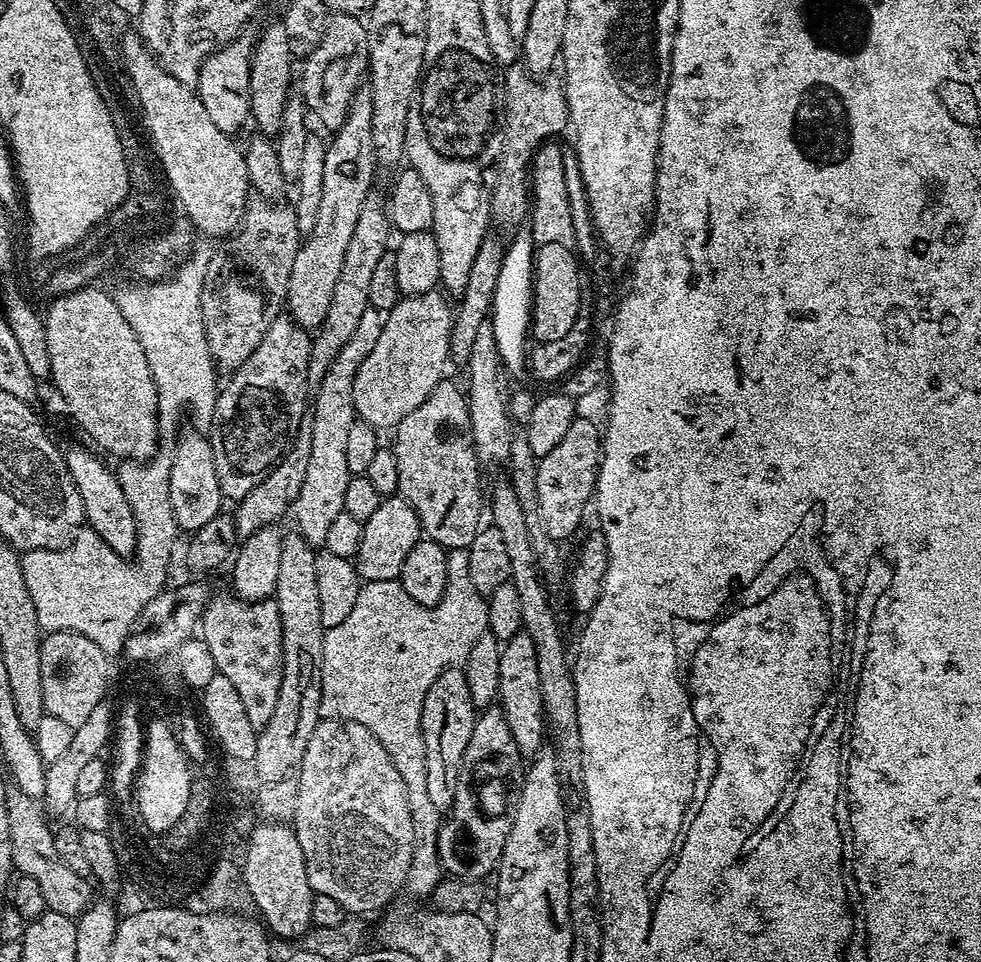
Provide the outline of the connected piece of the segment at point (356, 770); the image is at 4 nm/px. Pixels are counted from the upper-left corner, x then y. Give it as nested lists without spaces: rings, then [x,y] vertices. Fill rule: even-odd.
[[[321,719],[318,726],[306,746],[305,757],[302,760],[302,773],[298,784],[298,806],[294,806],[290,824],[298,838],[298,846],[302,846],[302,858],[306,862],[306,878],[310,878],[310,886],[315,894],[326,894],[326,898],[334,898],[344,907],[345,913],[364,914],[360,912],[376,912],[383,904],[388,904],[396,896],[396,891],[403,889],[408,883],[408,871],[412,861],[412,851],[414,850],[414,822],[410,814],[409,792],[402,779],[402,774],[394,766],[378,738],[370,733],[366,726],[361,726],[358,722],[350,722],[344,719]]]

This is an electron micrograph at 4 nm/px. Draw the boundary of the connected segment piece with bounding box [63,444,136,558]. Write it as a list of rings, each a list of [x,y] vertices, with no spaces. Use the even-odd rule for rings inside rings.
[[[76,444],[73,448],[63,449],[68,473],[78,490],[78,498],[82,498],[82,510],[87,527],[92,528],[94,534],[98,534],[98,538],[102,538],[102,542],[110,546],[110,550],[125,558],[131,557],[136,550],[134,510],[130,510],[130,502],[126,502],[126,494],[120,485],[119,475],[113,471],[111,473],[99,460],[101,457],[91,447],[88,448]]]

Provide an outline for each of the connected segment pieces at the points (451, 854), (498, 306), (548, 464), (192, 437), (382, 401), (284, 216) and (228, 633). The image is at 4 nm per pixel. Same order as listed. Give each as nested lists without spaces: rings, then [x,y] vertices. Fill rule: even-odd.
[[[499,706],[483,709],[476,717],[474,730],[470,730],[470,742],[466,742],[466,754],[462,754],[454,802],[440,826],[438,858],[441,869],[449,877],[480,882],[485,879],[483,876],[491,877],[495,873],[502,850],[506,846],[506,838],[510,838],[510,826],[514,822],[525,771],[526,758],[519,752],[518,743],[514,742],[514,737],[510,734],[509,723],[503,716],[503,710]]]
[[[529,221],[517,225],[513,232],[515,234],[512,242],[510,240],[505,247],[490,319],[494,326],[494,338],[498,345],[500,360],[504,363],[507,375],[522,382],[524,381],[522,379],[528,376],[528,354],[526,348],[524,350],[524,344],[528,342],[531,329],[536,245],[533,242],[532,225]]]
[[[577,415],[550,454],[537,459],[538,507],[542,523],[550,538],[567,542],[580,528],[584,515],[589,515],[590,505],[596,495],[596,479],[600,473],[602,428],[588,416]]]
[[[181,431],[175,437],[176,449],[170,452],[172,465],[170,466],[170,510],[174,510],[174,522],[181,533],[191,534],[202,530],[210,518],[221,515],[223,504],[226,504],[226,497],[218,486],[218,470],[214,470],[214,450],[211,439],[200,432]]]
[[[433,290],[426,294],[417,296],[405,296],[384,316],[382,334],[378,334],[378,343],[374,345],[374,350],[366,354],[366,362],[358,370],[354,378],[354,407],[359,419],[364,420],[371,428],[377,430],[395,429],[397,424],[406,418],[406,414],[411,414],[413,410],[418,410],[422,402],[438,386],[441,380],[445,379],[444,367],[449,367],[450,357],[450,330],[452,329],[452,317],[454,315],[453,305],[449,297],[443,291]]]
[[[252,198],[244,221],[208,258],[208,269],[200,295],[206,342],[217,369],[235,370],[254,354],[266,330],[285,311],[290,270],[302,243],[295,211],[284,202]]]
[[[235,594],[227,595],[213,595],[204,608],[202,639],[206,646],[210,646],[217,673],[225,676],[242,697],[242,706],[250,718],[250,726],[259,730],[273,717],[274,706],[278,703],[278,689],[282,686],[282,614],[278,614],[275,599],[242,600]]]

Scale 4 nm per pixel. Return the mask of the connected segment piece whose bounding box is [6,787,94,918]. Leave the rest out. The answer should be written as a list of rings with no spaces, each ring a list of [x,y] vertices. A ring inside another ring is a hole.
[[[15,787],[9,791],[6,798],[6,826],[10,826],[12,866],[19,875],[34,878],[34,882],[38,882],[47,911],[75,918],[94,899],[93,881],[85,873],[75,872],[62,858],[62,854],[58,854],[55,831],[51,827],[48,829],[44,816],[45,811],[35,797],[22,794],[22,790]]]

